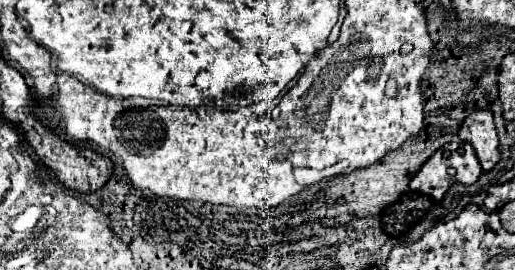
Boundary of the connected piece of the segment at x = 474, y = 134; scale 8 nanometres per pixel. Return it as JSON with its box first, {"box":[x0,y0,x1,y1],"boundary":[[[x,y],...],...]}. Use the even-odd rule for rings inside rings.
{"box":[459,110,499,172],"boundary":[[[471,110],[459,126],[459,138],[473,144],[485,172],[499,162],[499,138],[491,110]]]}

